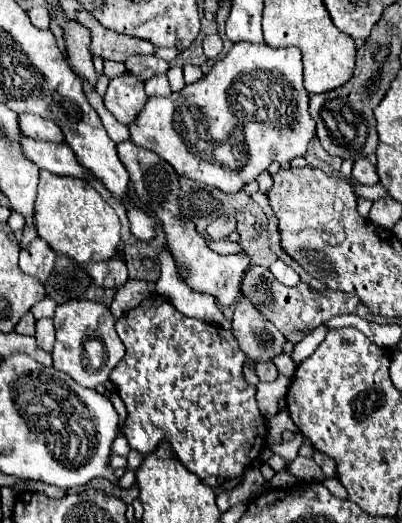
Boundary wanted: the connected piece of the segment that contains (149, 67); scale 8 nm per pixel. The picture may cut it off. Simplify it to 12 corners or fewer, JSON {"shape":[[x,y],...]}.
{"shape":[[132,55],[126,69],[140,81],[166,73],[166,61],[154,55]]}

